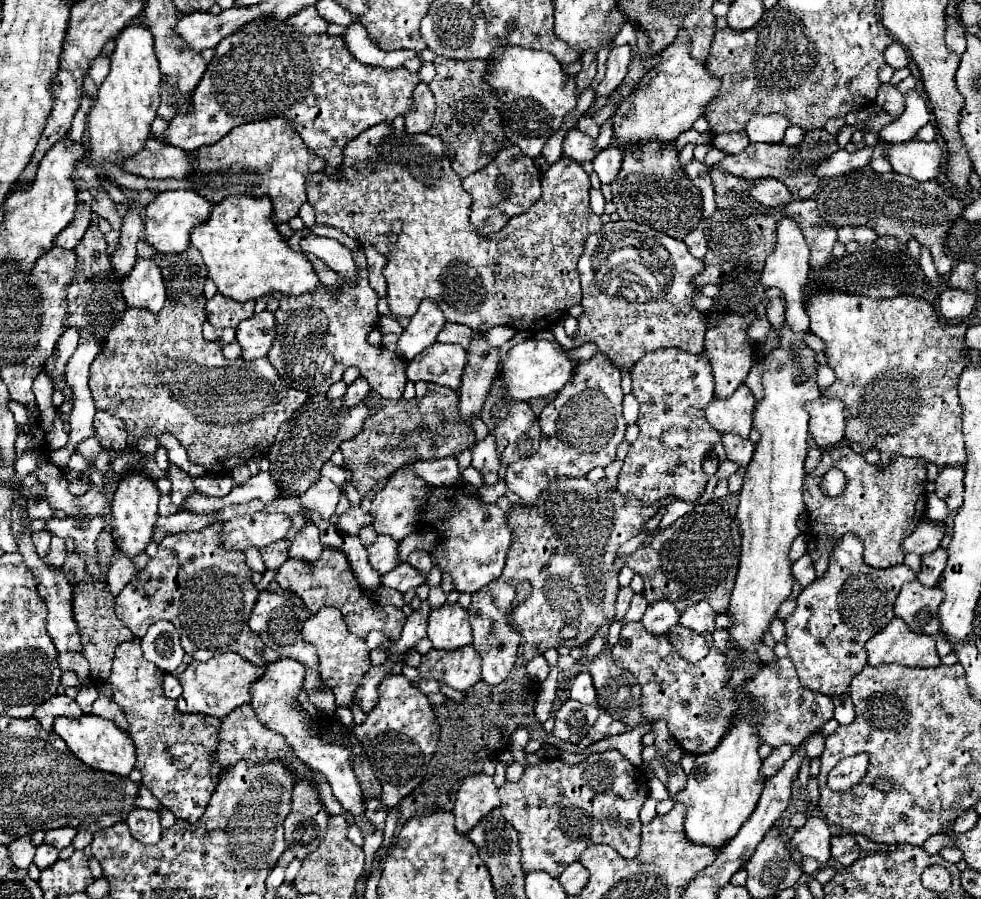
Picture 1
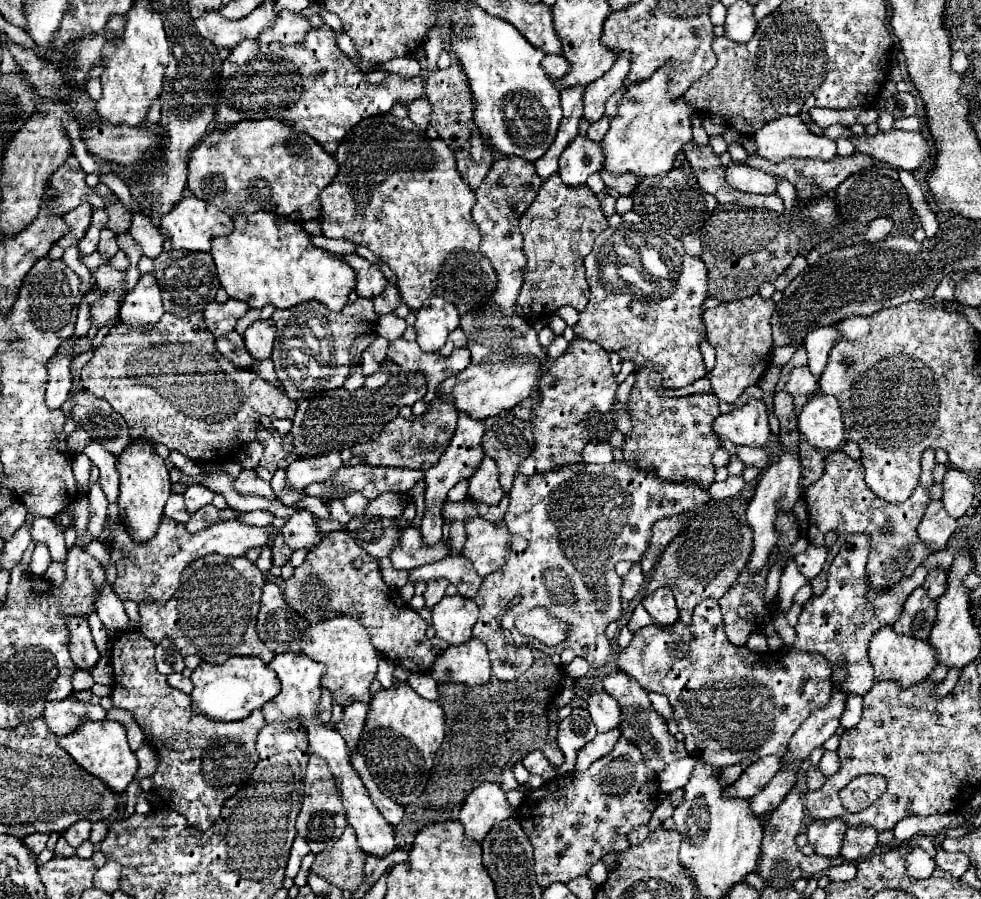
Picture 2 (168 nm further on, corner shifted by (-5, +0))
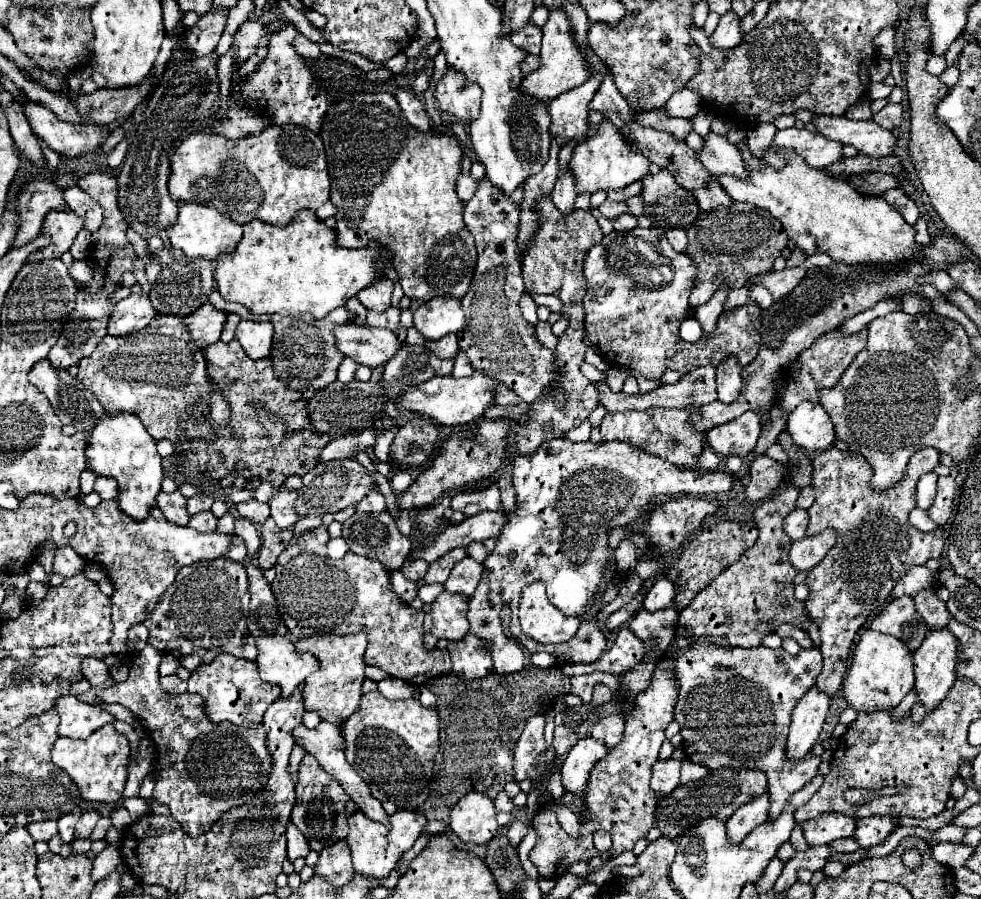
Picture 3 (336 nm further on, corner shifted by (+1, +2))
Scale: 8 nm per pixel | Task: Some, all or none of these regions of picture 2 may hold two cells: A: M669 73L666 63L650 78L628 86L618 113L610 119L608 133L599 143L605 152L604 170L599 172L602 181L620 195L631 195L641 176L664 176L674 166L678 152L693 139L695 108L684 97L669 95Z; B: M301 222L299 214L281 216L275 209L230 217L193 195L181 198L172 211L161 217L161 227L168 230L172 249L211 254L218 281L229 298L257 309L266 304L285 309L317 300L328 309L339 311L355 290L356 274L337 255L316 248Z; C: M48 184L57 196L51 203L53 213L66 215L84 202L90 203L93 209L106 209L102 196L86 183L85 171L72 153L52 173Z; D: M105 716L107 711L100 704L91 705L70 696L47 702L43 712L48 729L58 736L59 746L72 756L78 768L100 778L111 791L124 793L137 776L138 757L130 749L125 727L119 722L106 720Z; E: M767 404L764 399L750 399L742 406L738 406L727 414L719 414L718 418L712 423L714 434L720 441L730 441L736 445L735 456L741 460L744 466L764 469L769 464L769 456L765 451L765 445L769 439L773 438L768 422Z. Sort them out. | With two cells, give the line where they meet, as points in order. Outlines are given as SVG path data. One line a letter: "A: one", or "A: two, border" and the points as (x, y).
A: two, border (604, 170), (606, 169), (614, 174), (631, 171), (639, 176)
B: two, border (232, 217), (232, 229), (227, 234), (215, 235), (210, 240), (210, 252)
C: one
D: two, border (104, 719), (84, 718), (69, 732), (58, 737)
E: two, border (736, 447), (738, 445), (763, 447)

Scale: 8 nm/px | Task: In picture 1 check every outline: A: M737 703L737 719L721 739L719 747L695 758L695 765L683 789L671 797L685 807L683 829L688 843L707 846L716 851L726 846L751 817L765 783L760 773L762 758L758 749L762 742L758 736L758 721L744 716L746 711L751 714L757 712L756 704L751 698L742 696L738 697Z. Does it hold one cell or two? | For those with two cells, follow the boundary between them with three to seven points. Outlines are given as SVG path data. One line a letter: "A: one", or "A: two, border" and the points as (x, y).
A: one

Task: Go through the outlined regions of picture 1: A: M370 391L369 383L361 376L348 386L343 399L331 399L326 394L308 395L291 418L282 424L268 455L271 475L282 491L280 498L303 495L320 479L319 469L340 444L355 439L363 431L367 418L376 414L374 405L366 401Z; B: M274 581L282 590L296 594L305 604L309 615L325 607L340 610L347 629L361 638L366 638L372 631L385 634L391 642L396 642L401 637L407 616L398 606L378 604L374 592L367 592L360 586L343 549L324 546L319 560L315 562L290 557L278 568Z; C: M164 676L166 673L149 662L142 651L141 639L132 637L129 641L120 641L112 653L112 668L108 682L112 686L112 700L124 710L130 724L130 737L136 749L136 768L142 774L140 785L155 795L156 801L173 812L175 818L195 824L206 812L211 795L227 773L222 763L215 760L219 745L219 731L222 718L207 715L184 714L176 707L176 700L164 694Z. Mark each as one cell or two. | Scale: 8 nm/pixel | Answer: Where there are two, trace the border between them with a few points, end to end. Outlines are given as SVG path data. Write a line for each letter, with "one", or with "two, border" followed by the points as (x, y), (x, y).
A: two, border (343, 399), (343, 402), (348, 406), (365, 399)
B: one
C: one

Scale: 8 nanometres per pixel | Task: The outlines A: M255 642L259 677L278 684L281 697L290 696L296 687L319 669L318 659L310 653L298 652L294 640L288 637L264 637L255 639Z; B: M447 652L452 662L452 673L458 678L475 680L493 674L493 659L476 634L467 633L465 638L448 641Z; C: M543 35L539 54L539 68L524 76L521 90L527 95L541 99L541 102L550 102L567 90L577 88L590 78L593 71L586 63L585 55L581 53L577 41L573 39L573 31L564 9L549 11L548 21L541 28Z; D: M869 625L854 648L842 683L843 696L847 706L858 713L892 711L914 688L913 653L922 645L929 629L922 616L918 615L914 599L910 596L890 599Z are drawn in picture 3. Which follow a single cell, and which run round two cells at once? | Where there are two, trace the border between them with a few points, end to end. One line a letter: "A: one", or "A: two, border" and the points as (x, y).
A: one
B: one
C: one
D: two, border (869, 629), (894, 635), (912, 653)

